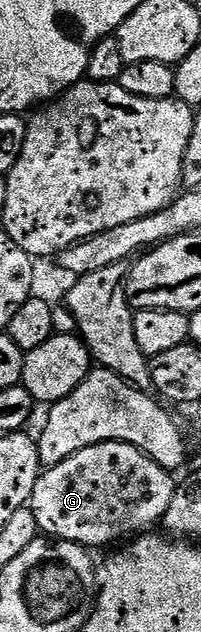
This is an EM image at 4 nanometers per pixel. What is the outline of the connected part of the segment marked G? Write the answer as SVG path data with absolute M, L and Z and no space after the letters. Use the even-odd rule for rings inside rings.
M100 442L99 444L95 444L94 446L88 446L87 448L83 448L79 452L75 452L73 455L71 455L67 460L63 460L59 464L55 464L54 466L48 467L40 476L37 478L37 483L35 484L35 488L33 489L33 497L30 498L28 507L33 510L35 520L37 521L37 529L40 531L42 535L48 536L50 539L53 540L60 540L62 542L77 542L80 544L80 546L84 546L86 548L94 548L93 546L109 546L112 547L114 544L112 542L117 542L120 540L120 538L125 538L124 540L132 539L134 536L140 536L146 532L152 531L154 529L153 526L162 521L165 517L165 513L167 512L167 508L171 504L171 500L173 499L173 491L175 489L175 481L173 482L174 475L170 473L168 470L164 470L161 465L157 463L157 461L154 458L150 458L148 454L143 453L139 448L135 448L131 444L127 444L126 442Z

